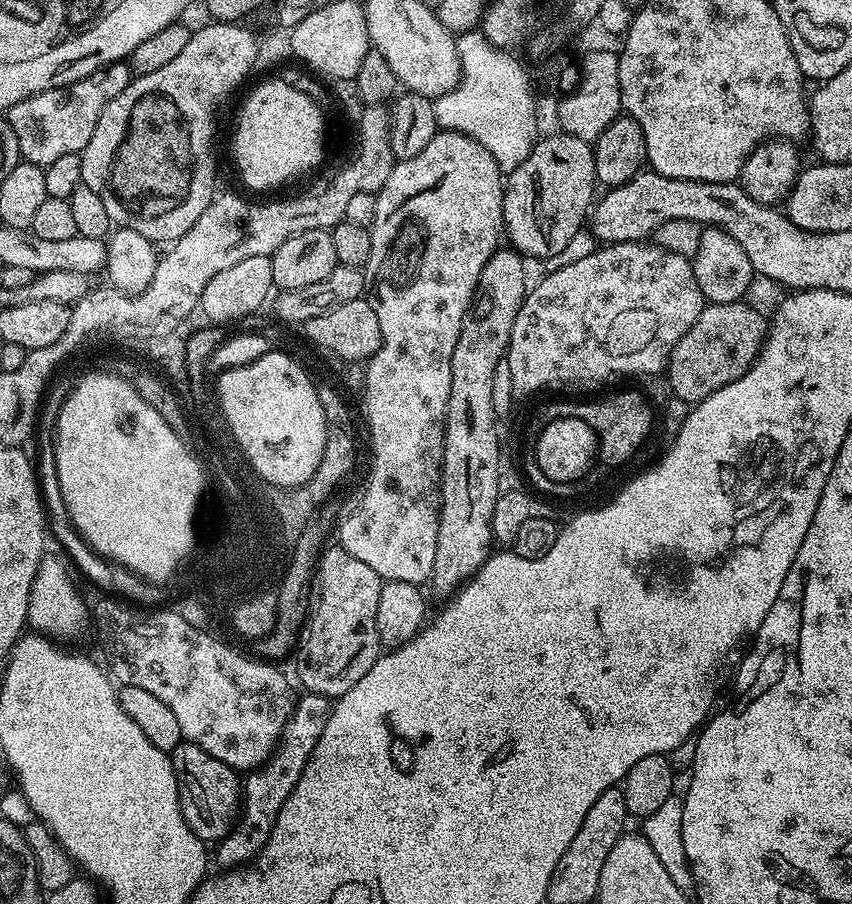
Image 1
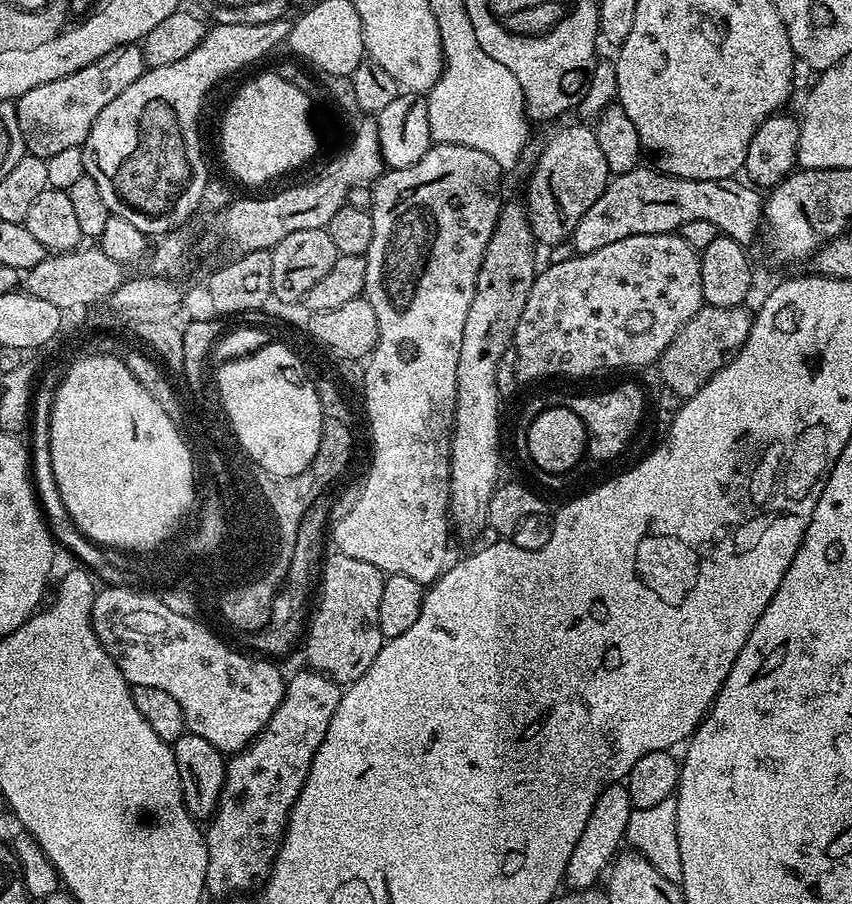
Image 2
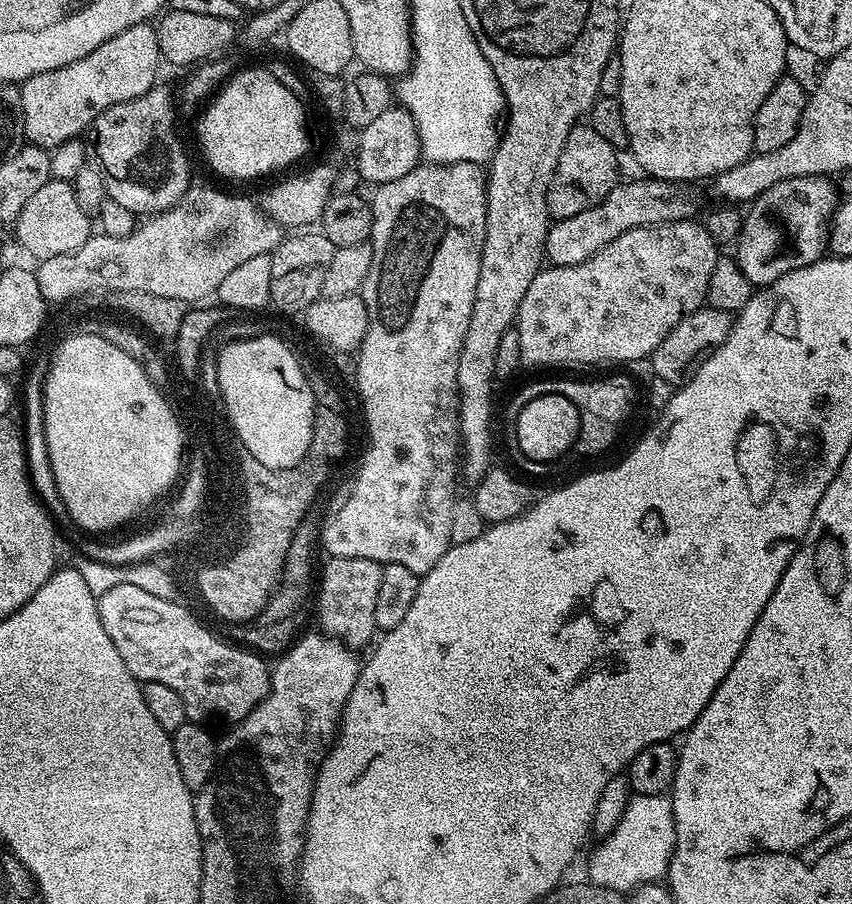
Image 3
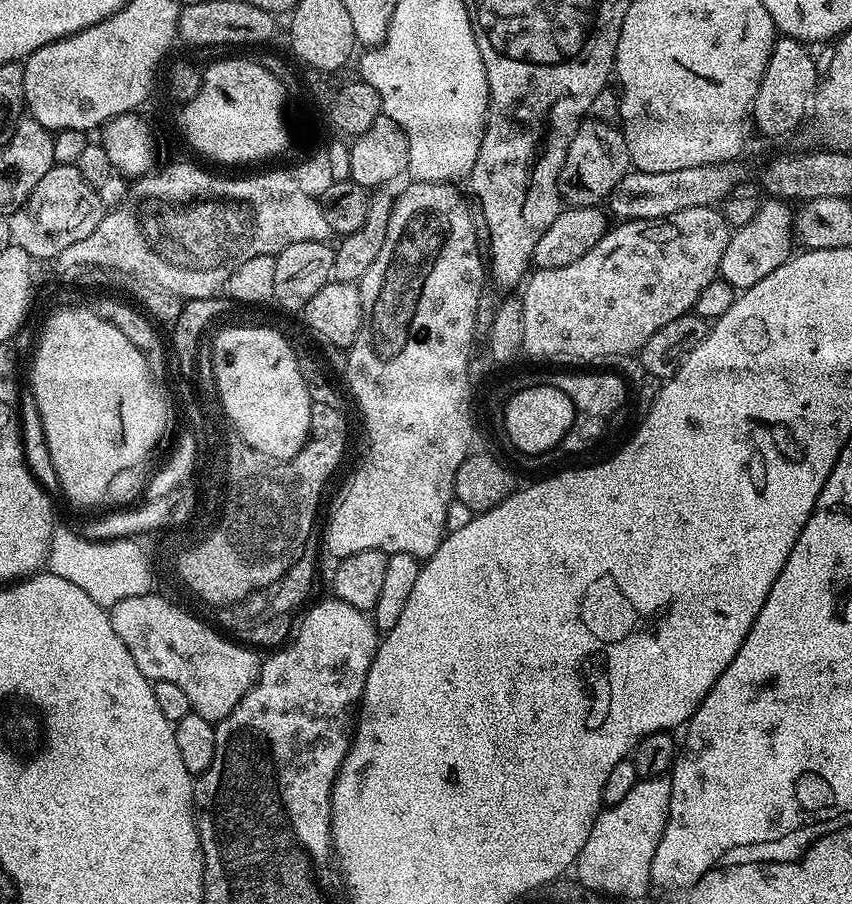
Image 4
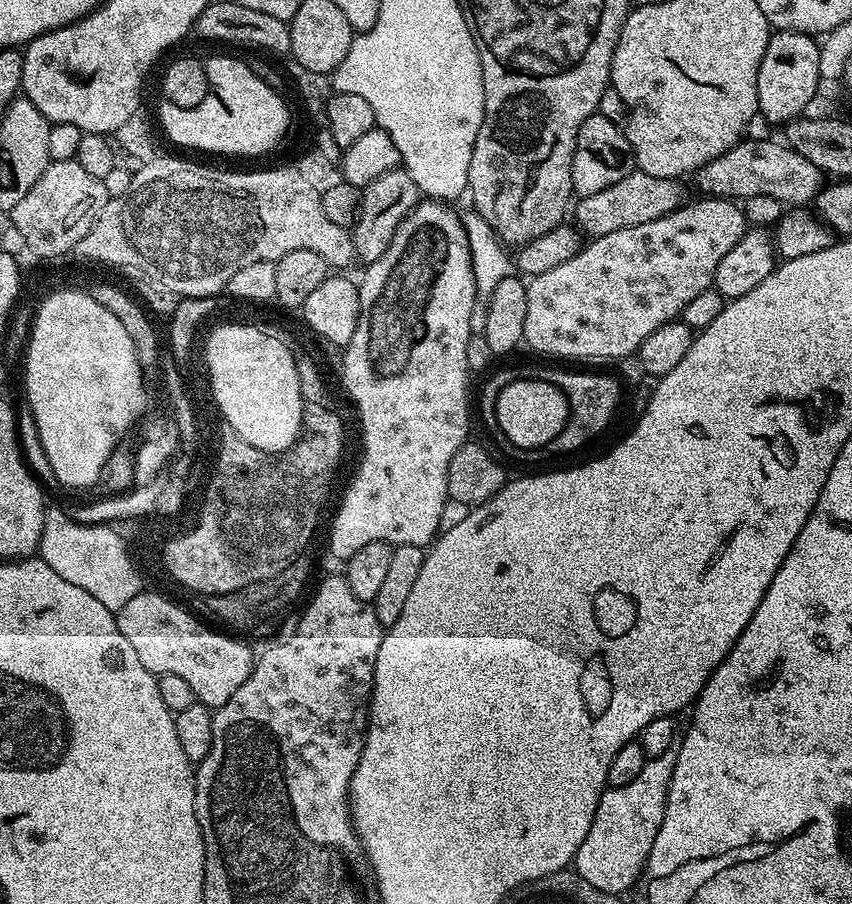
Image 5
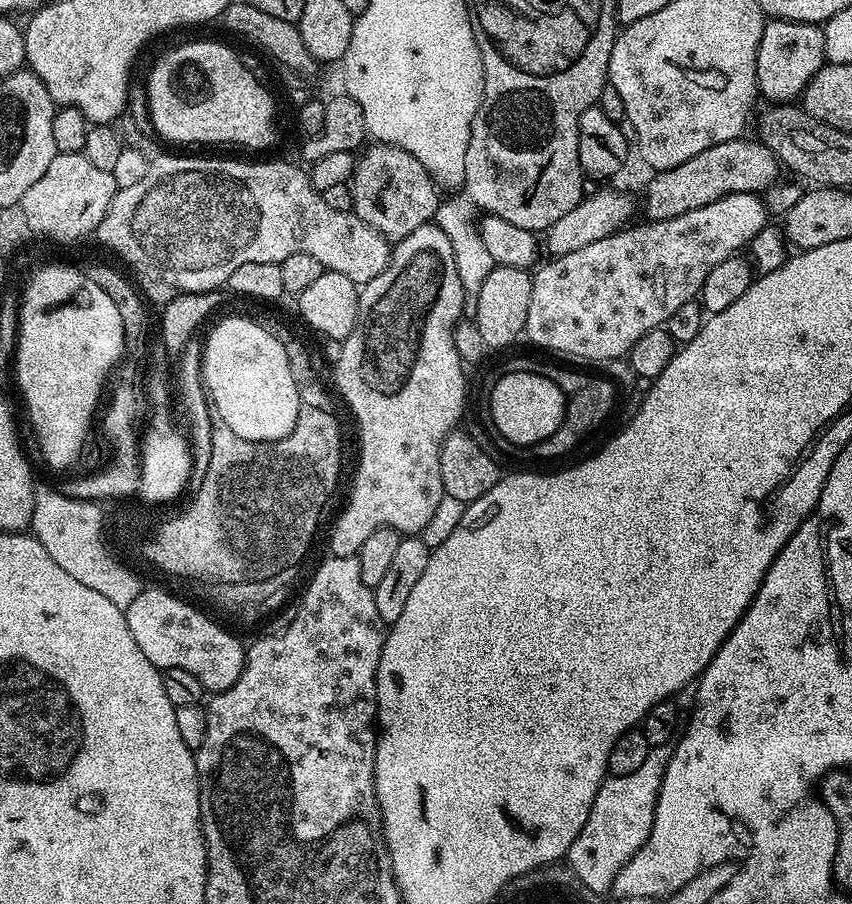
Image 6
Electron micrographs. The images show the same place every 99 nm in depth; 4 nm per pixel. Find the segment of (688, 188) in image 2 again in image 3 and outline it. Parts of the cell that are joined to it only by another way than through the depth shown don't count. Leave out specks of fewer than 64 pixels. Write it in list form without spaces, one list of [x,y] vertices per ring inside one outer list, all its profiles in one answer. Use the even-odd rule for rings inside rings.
[[[639,178],[629,184],[617,183],[615,188],[606,194],[594,206],[582,210],[565,220],[557,220],[549,227],[544,243],[544,254],[549,265],[578,266],[578,262],[586,262],[602,246],[610,246],[614,238],[626,234],[643,224],[669,224],[689,219],[693,215],[692,200],[683,192],[679,183],[670,180],[654,180]]]

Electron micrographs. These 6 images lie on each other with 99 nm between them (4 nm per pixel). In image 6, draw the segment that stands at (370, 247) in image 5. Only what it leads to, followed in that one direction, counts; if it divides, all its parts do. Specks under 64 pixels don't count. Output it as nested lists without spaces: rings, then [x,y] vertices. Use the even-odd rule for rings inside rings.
[[[372,142],[363,152],[364,157],[357,159],[350,181],[356,217],[378,230],[389,242],[406,238],[418,226],[429,223],[440,206],[442,192],[426,166],[414,154],[393,144]]]

